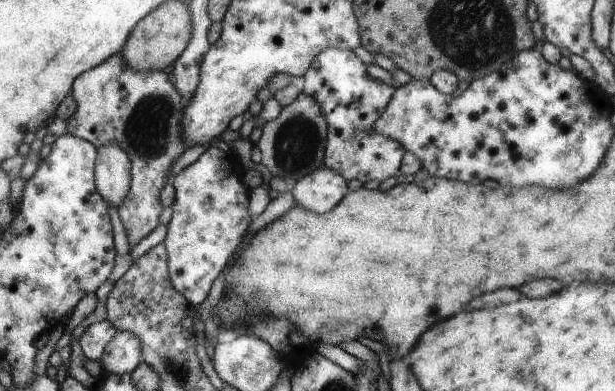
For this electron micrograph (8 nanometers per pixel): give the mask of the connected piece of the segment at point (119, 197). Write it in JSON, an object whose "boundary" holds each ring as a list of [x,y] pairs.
{"boundary":[[[114,139],[98,149],[96,182],[100,194],[117,209],[128,197],[133,179],[133,164],[128,151]]]}

